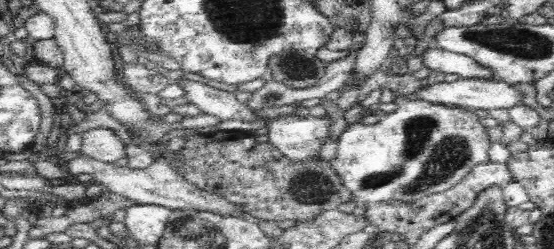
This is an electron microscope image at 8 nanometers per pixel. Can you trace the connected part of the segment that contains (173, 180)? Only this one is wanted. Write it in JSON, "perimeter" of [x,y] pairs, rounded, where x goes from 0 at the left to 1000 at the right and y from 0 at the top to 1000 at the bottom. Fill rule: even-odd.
{"perimeter":[[[148,614],[143,635],[126,643],[123,667],[125,699],[132,699],[132,707],[150,699],[150,691],[164,699],[184,751],[193,751],[200,771],[226,787],[231,803],[251,823],[280,819],[280,827],[298,827],[309,843],[345,839],[348,847],[383,851],[403,867],[421,867],[424,851],[439,851],[437,835],[410,815],[410,807],[394,783],[366,767],[350,739],[330,723],[330,711],[312,683],[305,639],[301,639],[301,622],[280,635],[274,659],[262,679],[236,679],[231,667],[211,667],[206,655],[179,651]]]}

